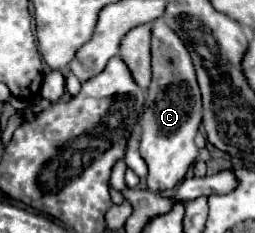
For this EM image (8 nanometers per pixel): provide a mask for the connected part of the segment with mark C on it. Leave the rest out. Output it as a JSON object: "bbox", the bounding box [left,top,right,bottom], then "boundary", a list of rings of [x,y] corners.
{"bbox":[138,19,202,191],"boundary":[[[164,19],[152,23],[152,83],[144,107],[138,151],[150,169],[148,189],[168,191],[186,177],[190,165],[194,165],[198,157],[194,137],[202,121],[202,101],[192,59],[180,37],[164,23]]]}

